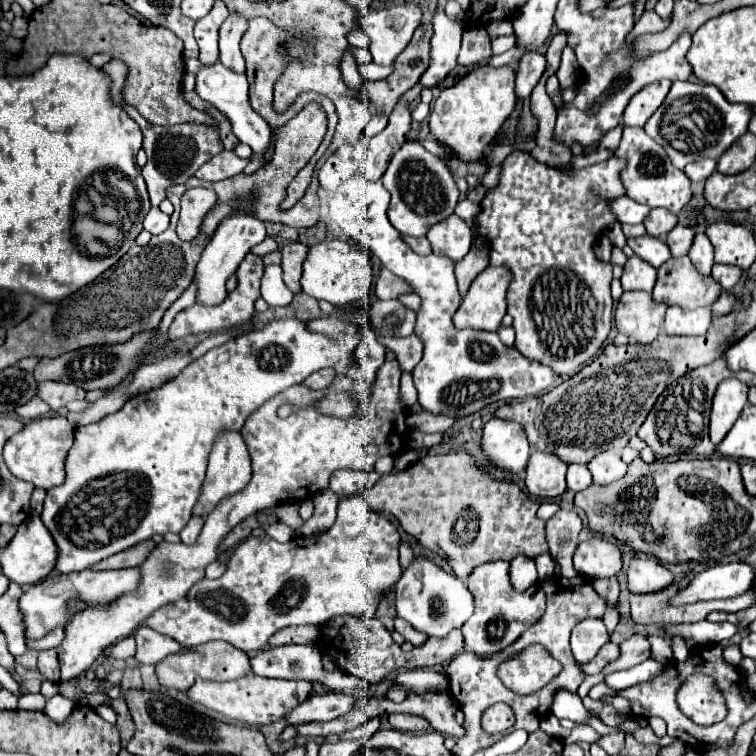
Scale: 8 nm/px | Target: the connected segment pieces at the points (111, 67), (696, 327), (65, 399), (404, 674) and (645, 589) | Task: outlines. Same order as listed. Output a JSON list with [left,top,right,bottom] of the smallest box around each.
[[102,61,126,91],[664,305,712,335],[38,381,86,411],[392,669,448,695],[628,555,674,595]]

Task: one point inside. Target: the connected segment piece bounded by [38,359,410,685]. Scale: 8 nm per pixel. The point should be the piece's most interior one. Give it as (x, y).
(293, 459)

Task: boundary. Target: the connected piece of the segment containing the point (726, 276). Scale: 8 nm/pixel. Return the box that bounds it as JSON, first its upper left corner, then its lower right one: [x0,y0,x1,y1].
[712,265,742,291]

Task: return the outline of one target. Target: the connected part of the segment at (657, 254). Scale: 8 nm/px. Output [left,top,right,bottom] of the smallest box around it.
[628,235,670,269]

